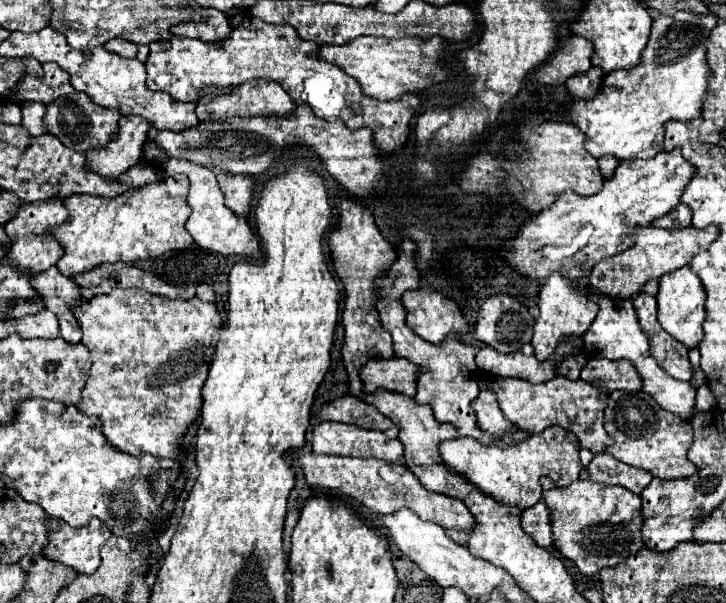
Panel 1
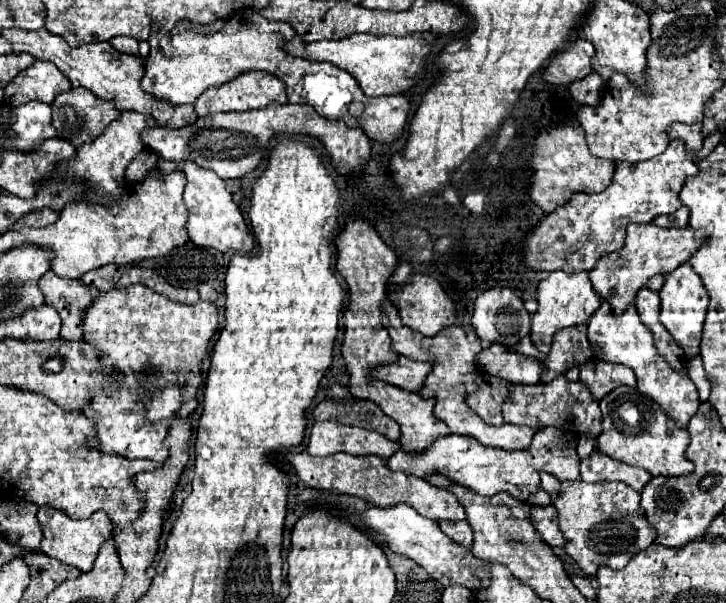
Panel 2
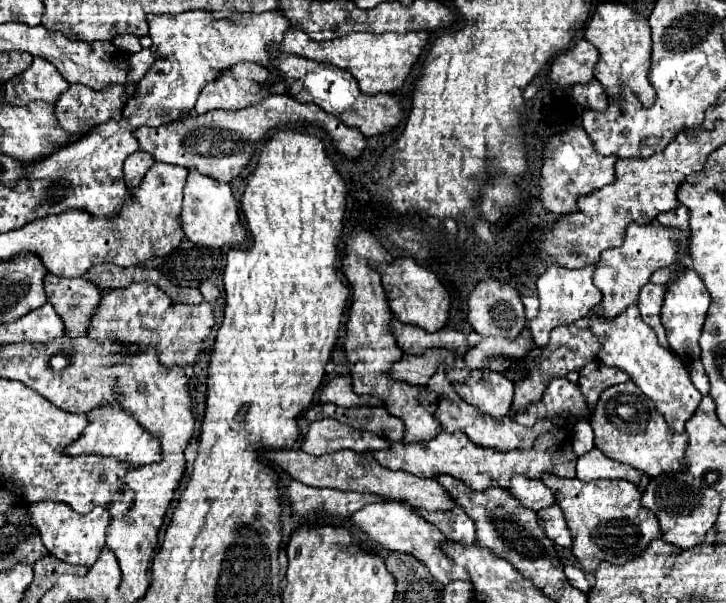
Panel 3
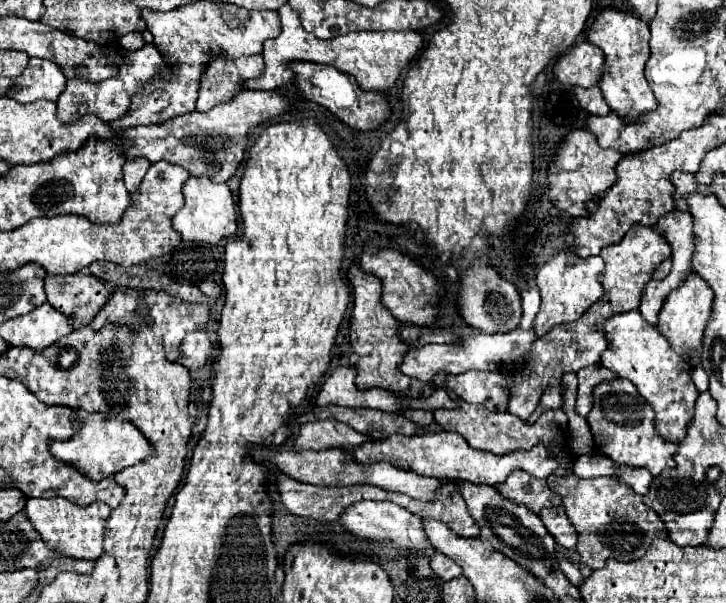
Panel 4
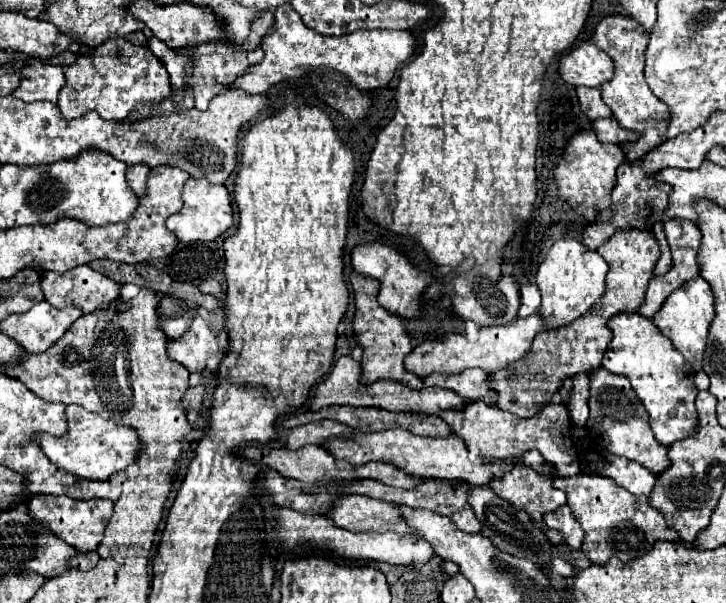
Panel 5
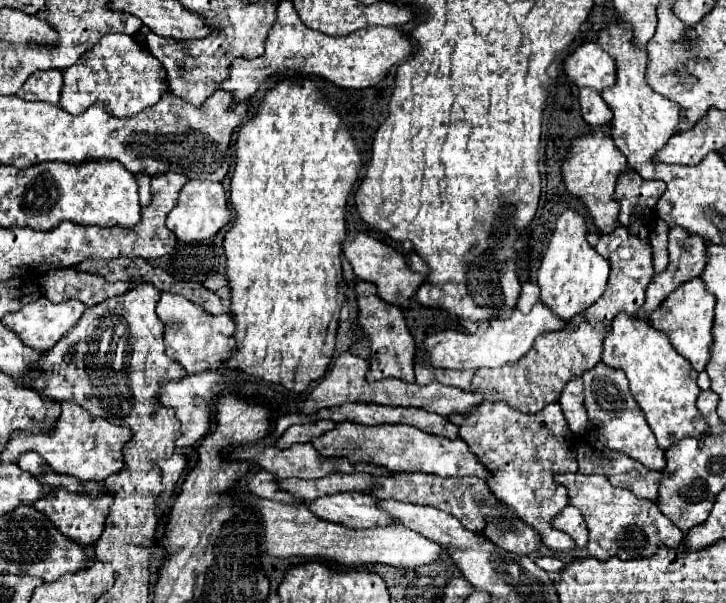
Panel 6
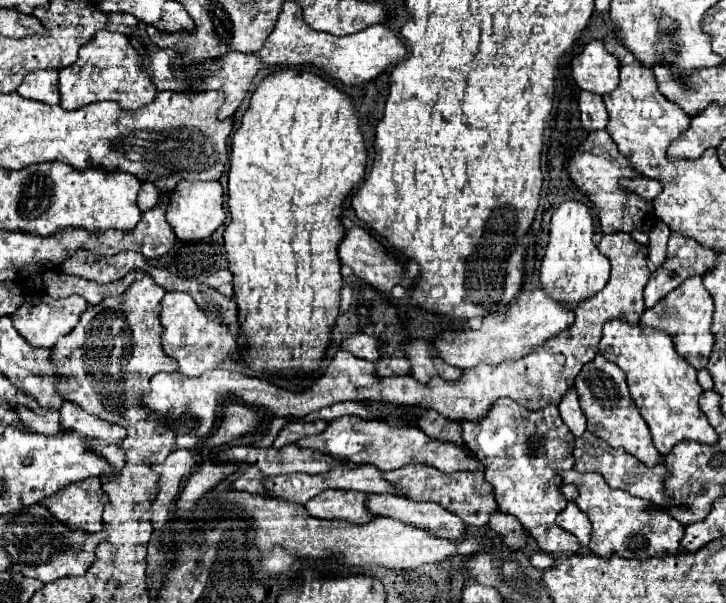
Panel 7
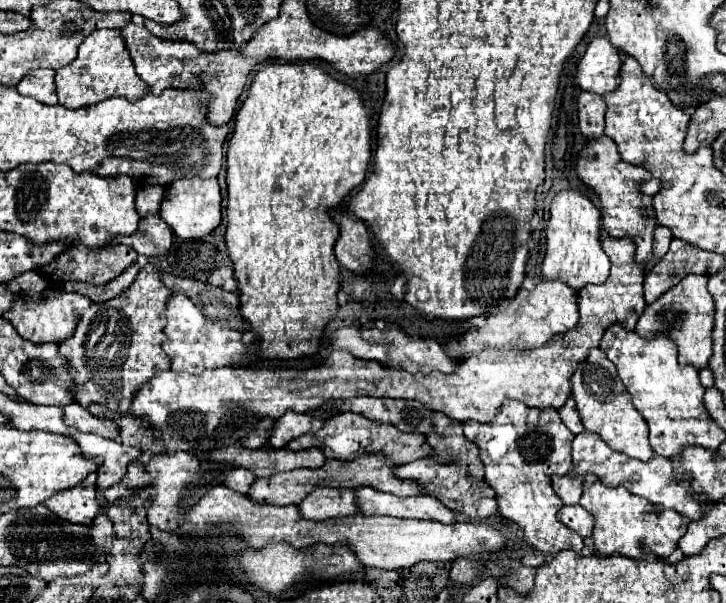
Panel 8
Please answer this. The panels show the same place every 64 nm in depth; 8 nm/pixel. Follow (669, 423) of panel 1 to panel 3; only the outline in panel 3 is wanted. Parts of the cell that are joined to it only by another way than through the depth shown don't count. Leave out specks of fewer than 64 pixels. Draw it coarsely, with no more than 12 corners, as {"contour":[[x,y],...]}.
{"contour":[[630,380],[602,390],[596,448],[652,478],[678,472],[688,436]]}

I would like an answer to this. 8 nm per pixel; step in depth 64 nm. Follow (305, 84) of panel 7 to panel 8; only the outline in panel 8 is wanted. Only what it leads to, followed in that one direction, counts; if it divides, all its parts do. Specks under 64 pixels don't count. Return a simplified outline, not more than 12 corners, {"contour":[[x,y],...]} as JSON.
{"contour":[[264,62],[228,142],[226,246],[264,358],[338,312],[326,210],[370,162],[362,94]]}

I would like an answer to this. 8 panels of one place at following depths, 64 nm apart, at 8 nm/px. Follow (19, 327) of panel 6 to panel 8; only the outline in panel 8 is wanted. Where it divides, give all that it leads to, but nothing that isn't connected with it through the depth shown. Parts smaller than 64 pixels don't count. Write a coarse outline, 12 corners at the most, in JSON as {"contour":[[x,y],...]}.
{"contour":[[46,288],[4,312],[26,340],[60,344],[92,300]]}

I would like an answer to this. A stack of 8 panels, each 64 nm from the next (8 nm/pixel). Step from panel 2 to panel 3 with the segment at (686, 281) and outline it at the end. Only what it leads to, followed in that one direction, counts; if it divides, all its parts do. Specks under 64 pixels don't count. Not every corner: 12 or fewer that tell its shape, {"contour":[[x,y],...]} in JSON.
{"contour":[[692,268],[672,280],[660,320],[686,364],[700,358],[710,294]]}

